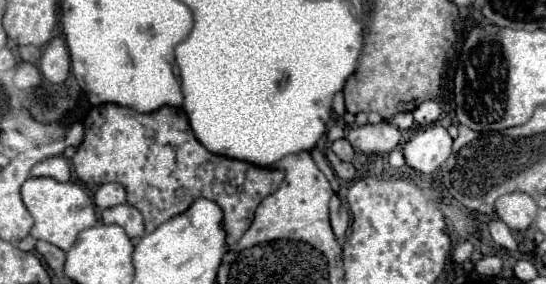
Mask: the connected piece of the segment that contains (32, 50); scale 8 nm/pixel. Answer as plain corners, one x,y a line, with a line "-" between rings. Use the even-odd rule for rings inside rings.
27,45
27,47
19,47
19,57
23,61
29,61
29,63
37,63
41,59
41,49
33,47
33,45

